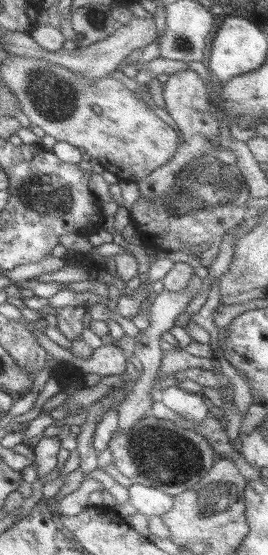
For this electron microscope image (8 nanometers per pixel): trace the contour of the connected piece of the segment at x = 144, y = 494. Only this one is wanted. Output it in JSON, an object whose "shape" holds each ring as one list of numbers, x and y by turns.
{"shape":[[132,484,129,487,129,503,146,517,166,514,172,507,174,498,168,496,156,488,143,486,142,484]]}

